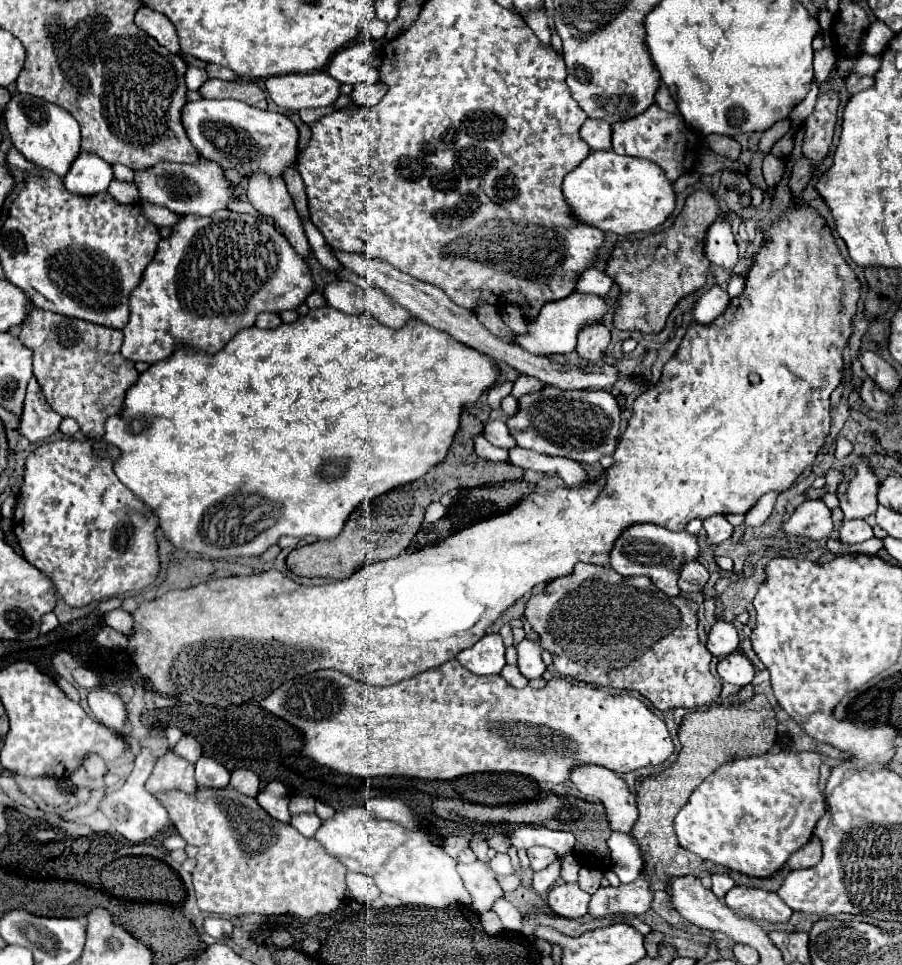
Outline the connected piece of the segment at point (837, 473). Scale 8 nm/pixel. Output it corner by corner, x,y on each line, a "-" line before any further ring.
830,470
830,472
826,474
826,486
824,486
824,488
820,488
822,496
824,496
826,492
836,494
836,490
838,490
838,484
840,484
840,482
842,482
842,470

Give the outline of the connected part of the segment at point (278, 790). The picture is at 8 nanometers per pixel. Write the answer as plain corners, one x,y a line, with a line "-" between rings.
270,782
268,788
264,792
260,792
256,796
256,802
278,822
288,824
290,822
290,814
288,814
288,794
286,794
286,786
280,782

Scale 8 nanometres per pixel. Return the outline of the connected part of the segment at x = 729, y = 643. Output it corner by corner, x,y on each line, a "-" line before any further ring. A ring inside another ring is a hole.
718,620
712,626
712,630
708,634
708,642
706,642
710,654
716,658
724,658
724,656
736,652
738,644
740,644
740,636
738,636
734,624
722,622
722,620

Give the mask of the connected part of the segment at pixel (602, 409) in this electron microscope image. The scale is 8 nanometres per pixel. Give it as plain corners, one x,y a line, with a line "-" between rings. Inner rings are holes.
544,386
540,392
524,394
522,398
518,398
518,410
514,416
508,416
506,426
510,428
510,434
520,448
548,456
566,456
580,464
594,464
604,454
612,454
616,450
616,438
620,430
620,406
608,390
560,390
556,386

